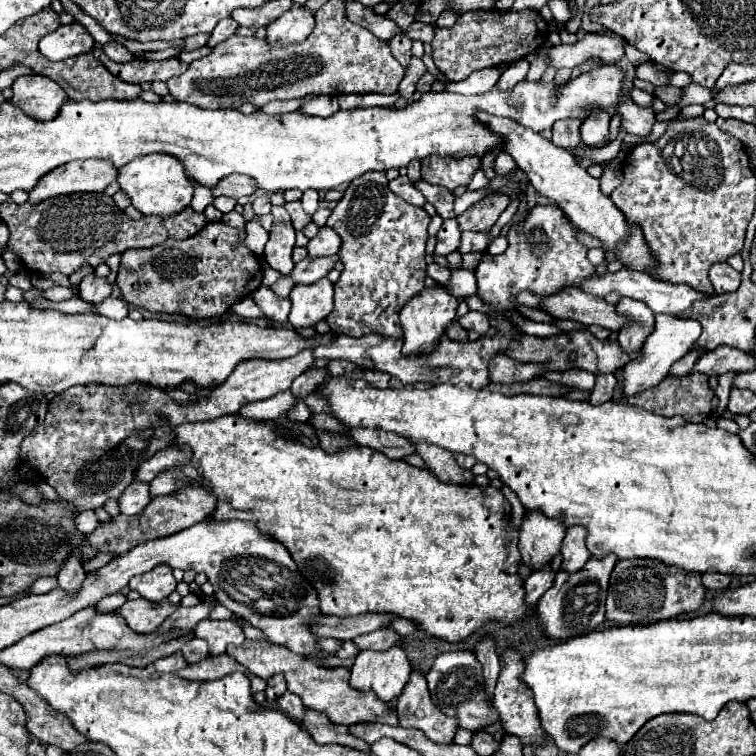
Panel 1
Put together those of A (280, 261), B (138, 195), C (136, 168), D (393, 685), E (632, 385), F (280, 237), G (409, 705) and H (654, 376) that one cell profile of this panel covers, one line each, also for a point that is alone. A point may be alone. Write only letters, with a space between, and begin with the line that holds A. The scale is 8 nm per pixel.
A F
B C
D
E H
G

